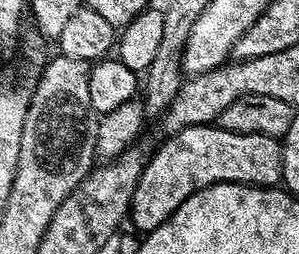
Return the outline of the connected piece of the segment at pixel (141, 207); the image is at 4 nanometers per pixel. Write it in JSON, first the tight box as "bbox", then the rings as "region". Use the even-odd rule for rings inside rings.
{"bbox":[128,126,283,234],"region":[[[202,126],[199,128],[185,128],[181,132],[174,132],[168,137],[169,141],[158,150],[154,156],[150,155],[145,162],[145,169],[137,183],[133,201],[129,207],[128,219],[133,220],[135,227],[141,234],[154,232],[191,194],[203,190],[212,184],[255,184],[258,188],[271,188],[282,183],[283,154],[281,140],[275,136],[263,134],[235,134],[216,126]]]}

